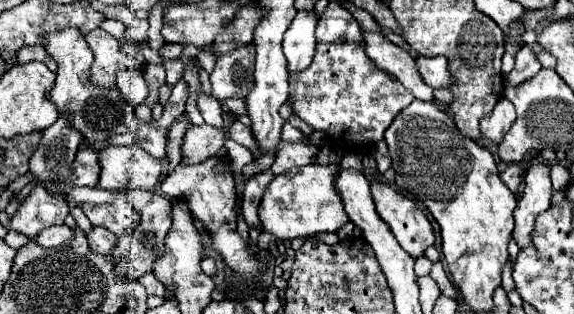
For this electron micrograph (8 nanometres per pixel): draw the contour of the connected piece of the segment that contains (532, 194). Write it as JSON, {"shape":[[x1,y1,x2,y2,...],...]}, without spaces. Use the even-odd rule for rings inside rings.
{"shape":[[544,164,532,166,526,172,524,194,518,200,518,206,514,210,516,226,514,226,512,236,520,248,526,248,526,244,530,244,532,232,534,232,534,222,540,212,550,208,550,198,552,198,550,168]]}

